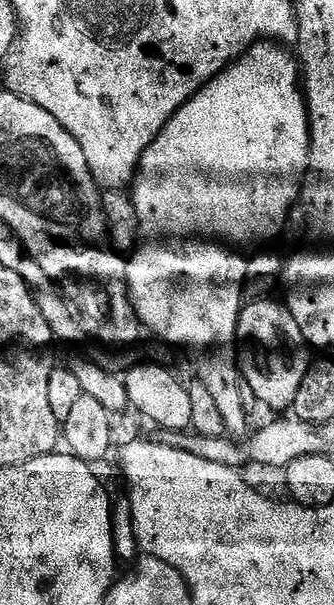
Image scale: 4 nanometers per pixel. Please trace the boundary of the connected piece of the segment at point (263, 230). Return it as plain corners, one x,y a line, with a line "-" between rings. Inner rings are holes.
260,41
254,43
240,59
229,63
220,75
213,77
195,94
189,102
181,105
177,113
161,129
149,149
139,162
139,170
135,172
133,184
133,198
137,209
137,221
139,222
140,240
134,248
135,256
125,263
125,278
127,281
127,293
131,296
131,304
138,316
140,324
147,327
156,335
156,340
170,345
172,348
188,347
191,351
207,351
212,347
215,352
211,359
207,359
199,367
198,378
209,389
213,401
217,401
217,409
221,409
221,417
225,417
227,435
231,437
246,436
247,431
247,407
243,404
245,396
245,383
241,378
240,368
231,360
231,351
227,346
236,342
239,334
239,312
245,306
245,284
247,277
247,260
256,249
262,248
270,239
278,240
284,233
291,210
301,199
301,179
307,174
307,162
311,156
311,120
307,117
307,96
303,94
301,82
301,63
294,54
290,55
286,46
274,41

